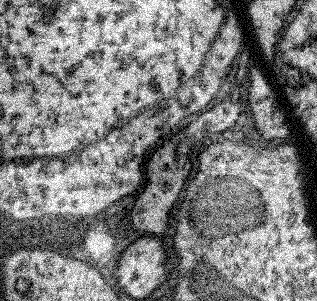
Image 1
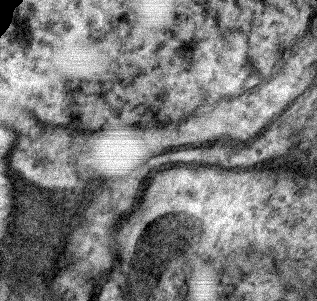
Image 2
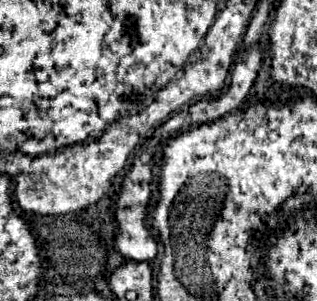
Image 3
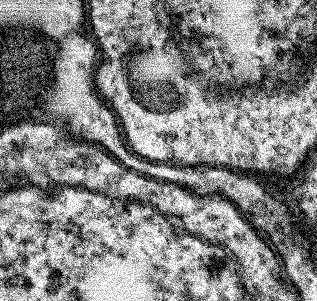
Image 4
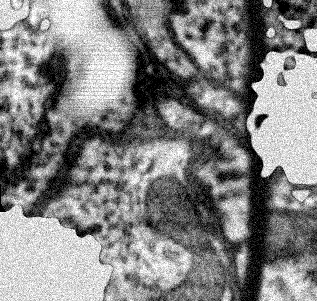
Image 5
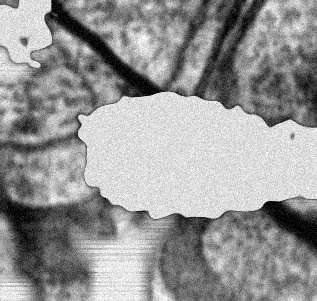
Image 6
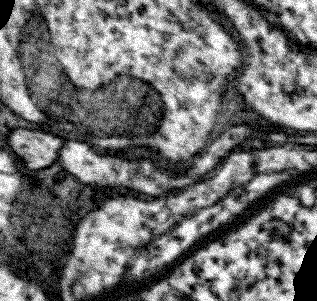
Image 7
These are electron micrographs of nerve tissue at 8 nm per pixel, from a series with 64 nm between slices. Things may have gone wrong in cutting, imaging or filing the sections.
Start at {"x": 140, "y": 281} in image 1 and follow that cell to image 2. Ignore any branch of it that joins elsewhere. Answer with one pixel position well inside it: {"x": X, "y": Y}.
{"x": 71, "y": 290}

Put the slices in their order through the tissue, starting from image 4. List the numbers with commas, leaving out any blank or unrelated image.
4, 2, 3, 6, 7, 5, 1

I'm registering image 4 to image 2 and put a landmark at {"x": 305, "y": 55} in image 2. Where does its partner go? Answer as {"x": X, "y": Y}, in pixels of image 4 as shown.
{"x": 267, "y": 286}

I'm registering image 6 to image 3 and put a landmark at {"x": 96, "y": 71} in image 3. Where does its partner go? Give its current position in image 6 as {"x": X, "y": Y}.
{"x": 90, "y": 62}

